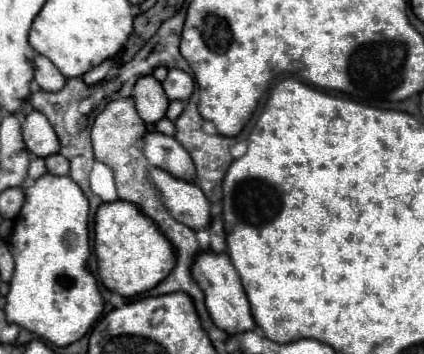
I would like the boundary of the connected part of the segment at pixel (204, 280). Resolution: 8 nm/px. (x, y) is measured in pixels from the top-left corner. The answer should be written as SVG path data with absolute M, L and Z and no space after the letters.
M202 250L194 256L192 262L192 278L200 286L200 290L206 296L206 310L214 324L222 328L226 334L238 334L246 330L254 330L254 318L250 314L250 302L246 298L246 292L242 288L240 276L236 268L230 262L230 256L226 252L212 252L212 250Z

